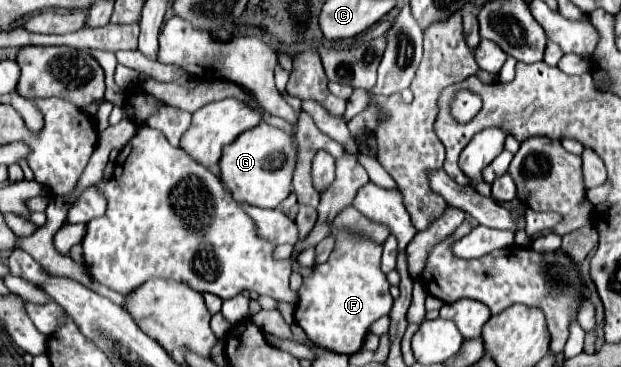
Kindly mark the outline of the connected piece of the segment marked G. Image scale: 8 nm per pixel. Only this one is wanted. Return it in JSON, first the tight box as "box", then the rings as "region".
{"box":[219,122,297,208],"region":[[[261,122],[257,124],[257,128],[243,132],[233,144],[229,144],[229,148],[223,148],[219,170],[225,188],[239,204],[277,208],[291,192],[295,162],[297,150],[293,146],[293,138],[287,136],[283,130]]]}

